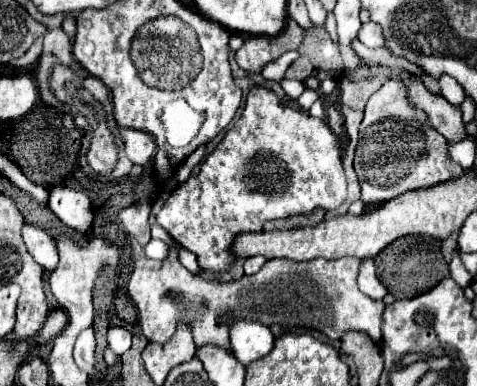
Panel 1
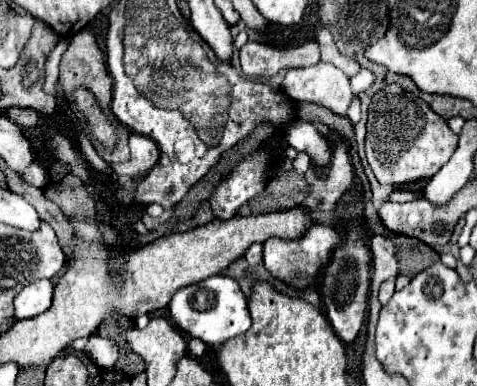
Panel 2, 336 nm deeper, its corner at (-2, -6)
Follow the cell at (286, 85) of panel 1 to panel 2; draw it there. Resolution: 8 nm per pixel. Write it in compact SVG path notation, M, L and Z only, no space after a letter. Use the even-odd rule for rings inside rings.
M294 120L286 128L286 140L298 152L306 150L314 166L326 166L330 162L330 144L326 138L322 138L322 134L310 122Z

